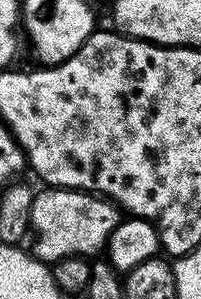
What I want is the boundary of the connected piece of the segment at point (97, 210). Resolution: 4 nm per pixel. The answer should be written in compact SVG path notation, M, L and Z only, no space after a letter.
M49 187L41 193L39 190L32 199L32 256L45 263L55 263L67 257L92 259L103 254L111 233L122 220L122 215L116 210L117 206L111 200L82 193L79 189Z

